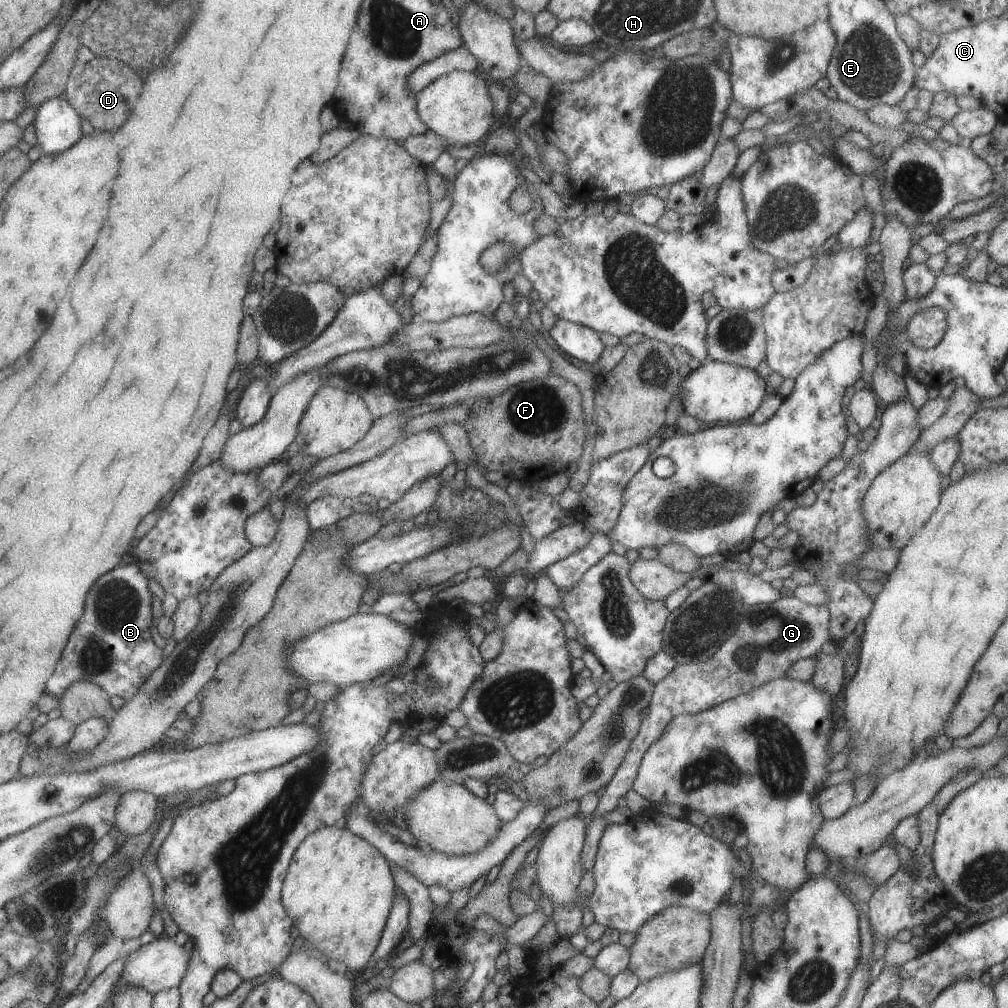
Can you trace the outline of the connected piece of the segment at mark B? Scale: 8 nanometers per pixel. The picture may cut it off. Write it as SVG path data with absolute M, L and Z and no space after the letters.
M133 561L125 566L117 566L111 572L103 574L91 588L85 598L85 610L77 620L67 646L63 648L61 660L57 662L53 674L47 678L45 693L56 696L59 700L64 690L75 681L85 681L96 684L110 697L115 694L119 698L129 700L139 687L151 676L151 673L161 664L161 650L151 640L151 596L148 589L148 578L139 570Z

